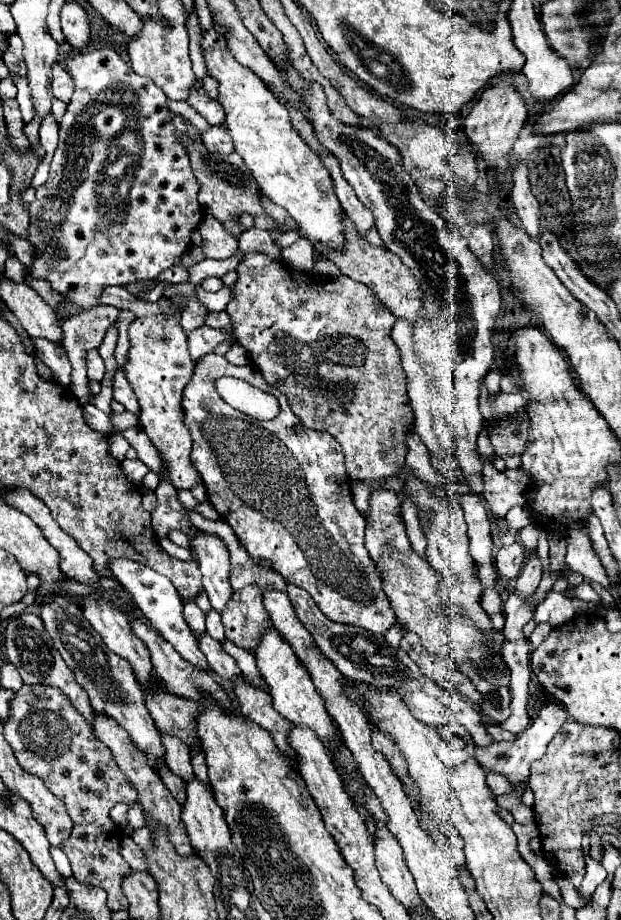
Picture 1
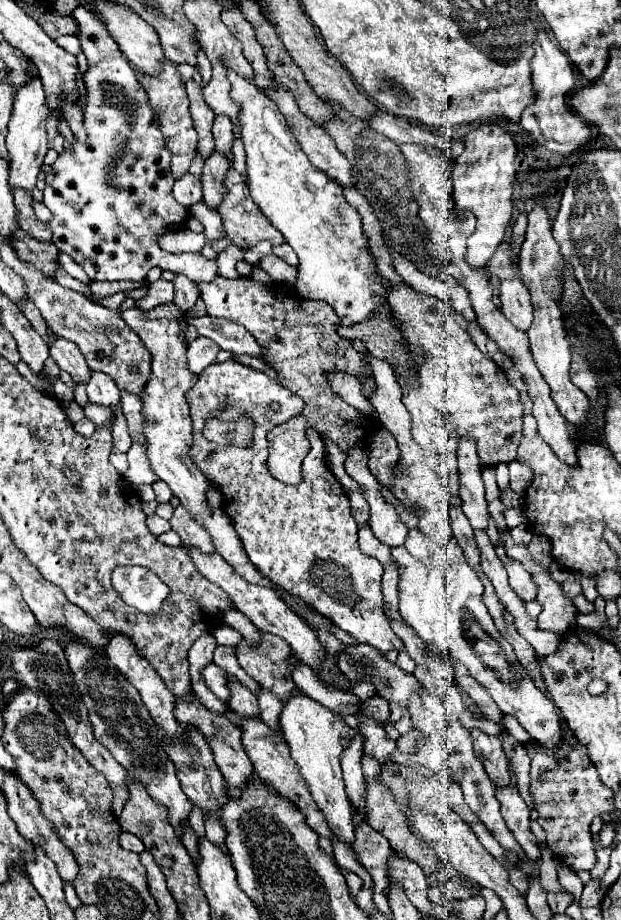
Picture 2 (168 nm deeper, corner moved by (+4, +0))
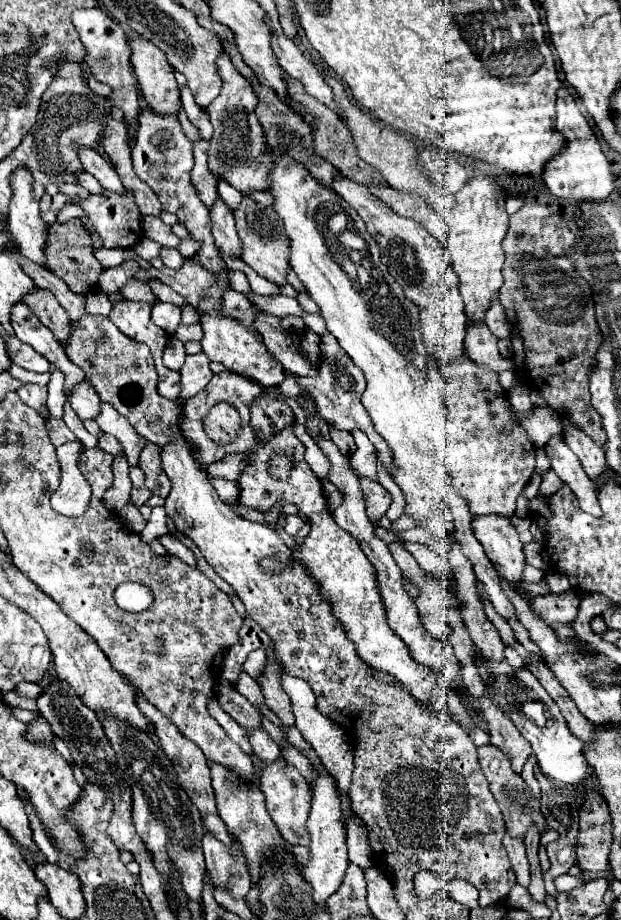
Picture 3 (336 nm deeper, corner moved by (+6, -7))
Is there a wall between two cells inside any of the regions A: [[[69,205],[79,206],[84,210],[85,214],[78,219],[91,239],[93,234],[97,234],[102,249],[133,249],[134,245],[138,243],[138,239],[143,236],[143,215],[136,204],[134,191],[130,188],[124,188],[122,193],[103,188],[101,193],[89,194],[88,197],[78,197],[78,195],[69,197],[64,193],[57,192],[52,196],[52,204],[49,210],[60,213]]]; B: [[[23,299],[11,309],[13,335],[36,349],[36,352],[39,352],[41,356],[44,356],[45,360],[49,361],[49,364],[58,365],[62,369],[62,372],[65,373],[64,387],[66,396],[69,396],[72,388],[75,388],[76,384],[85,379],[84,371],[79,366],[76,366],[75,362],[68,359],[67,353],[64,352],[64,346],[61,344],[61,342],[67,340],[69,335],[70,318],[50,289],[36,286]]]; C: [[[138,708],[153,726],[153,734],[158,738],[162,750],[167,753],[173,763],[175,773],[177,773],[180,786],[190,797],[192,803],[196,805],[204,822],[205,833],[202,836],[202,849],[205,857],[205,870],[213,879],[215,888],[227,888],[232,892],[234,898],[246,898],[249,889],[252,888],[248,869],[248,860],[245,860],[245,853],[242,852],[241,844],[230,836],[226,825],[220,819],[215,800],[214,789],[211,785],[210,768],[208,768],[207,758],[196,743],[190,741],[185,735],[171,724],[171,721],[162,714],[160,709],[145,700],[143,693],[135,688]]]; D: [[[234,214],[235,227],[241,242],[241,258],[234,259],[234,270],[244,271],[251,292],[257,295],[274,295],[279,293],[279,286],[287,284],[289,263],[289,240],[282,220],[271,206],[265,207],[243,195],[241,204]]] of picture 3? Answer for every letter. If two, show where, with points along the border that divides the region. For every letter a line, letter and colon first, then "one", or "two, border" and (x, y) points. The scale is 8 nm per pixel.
A: one
B: two, border (23, 300), (34, 315), (60, 342)
C: two, border (205, 830), (226, 844), (233, 838)
D: two, border (241, 257), (253, 270), (278, 286)

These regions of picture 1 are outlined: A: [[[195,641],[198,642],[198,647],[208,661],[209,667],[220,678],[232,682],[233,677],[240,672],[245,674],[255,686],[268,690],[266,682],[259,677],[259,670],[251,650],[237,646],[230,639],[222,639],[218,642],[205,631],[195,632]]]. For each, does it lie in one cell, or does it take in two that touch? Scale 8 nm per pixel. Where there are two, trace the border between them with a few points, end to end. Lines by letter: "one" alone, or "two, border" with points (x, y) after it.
A: two, border (221, 642), (221, 647), (236, 662), (240, 671)

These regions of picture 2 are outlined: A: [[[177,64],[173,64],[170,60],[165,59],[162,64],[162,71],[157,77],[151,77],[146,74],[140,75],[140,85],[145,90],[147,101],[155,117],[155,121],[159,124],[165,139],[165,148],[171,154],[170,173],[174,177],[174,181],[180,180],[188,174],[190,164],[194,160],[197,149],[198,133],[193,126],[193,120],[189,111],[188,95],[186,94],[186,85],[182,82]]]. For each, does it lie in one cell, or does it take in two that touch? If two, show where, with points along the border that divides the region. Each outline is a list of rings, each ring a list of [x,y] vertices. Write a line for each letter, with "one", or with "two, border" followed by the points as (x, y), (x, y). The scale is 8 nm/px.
A: one

